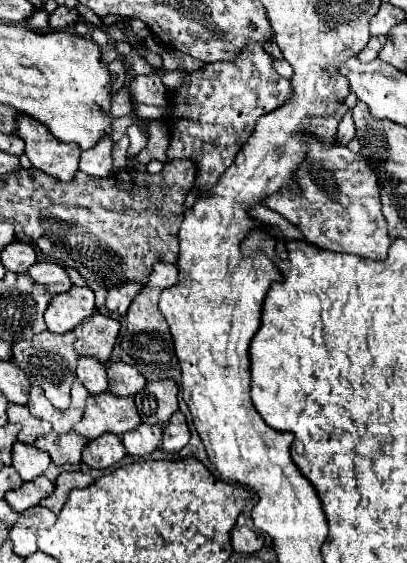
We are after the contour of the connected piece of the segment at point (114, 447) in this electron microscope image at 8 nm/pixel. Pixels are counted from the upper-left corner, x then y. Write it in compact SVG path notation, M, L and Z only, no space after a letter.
M106 433L92 439L86 445L82 453L82 461L92 469L108 469L114 463L118 463L124 455L126 455L126 449L122 445L122 439L116 437L114 433Z

